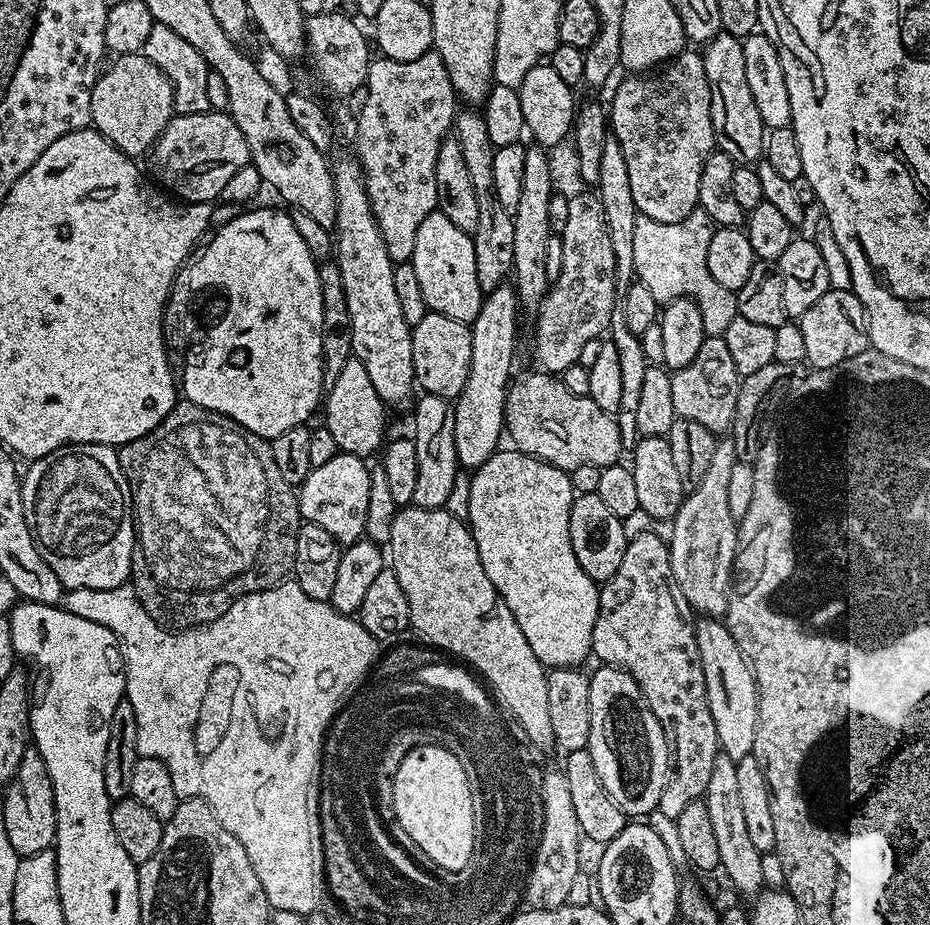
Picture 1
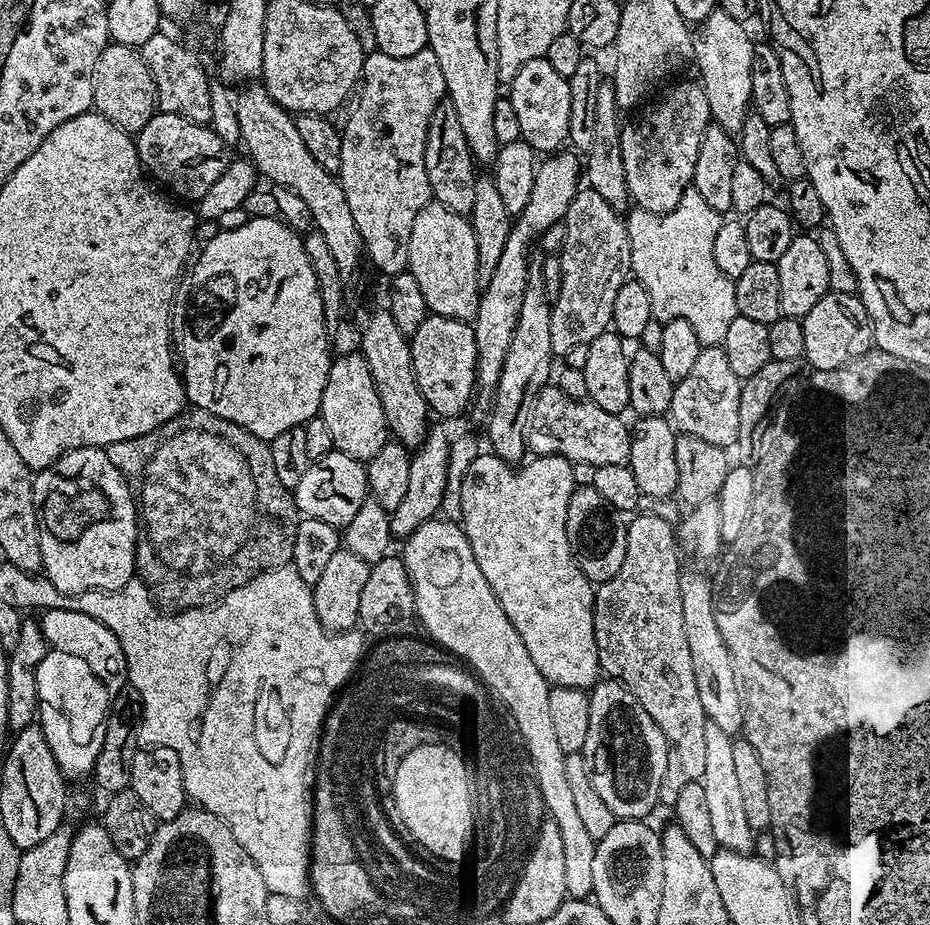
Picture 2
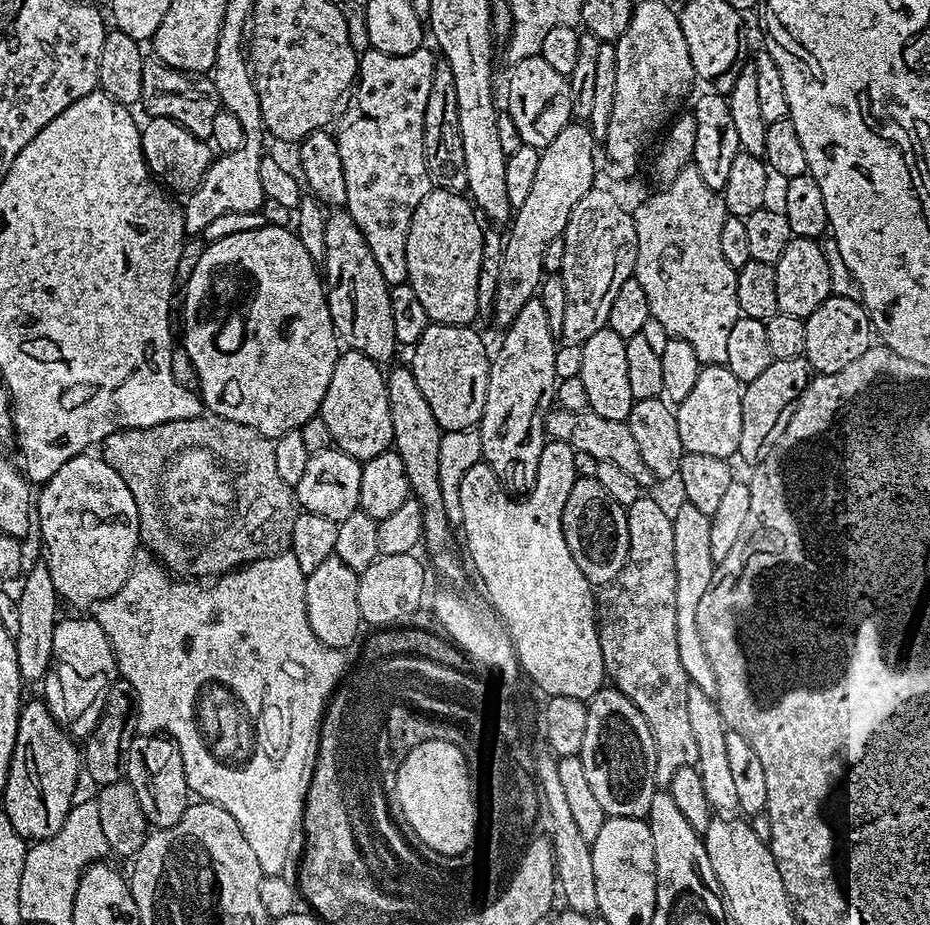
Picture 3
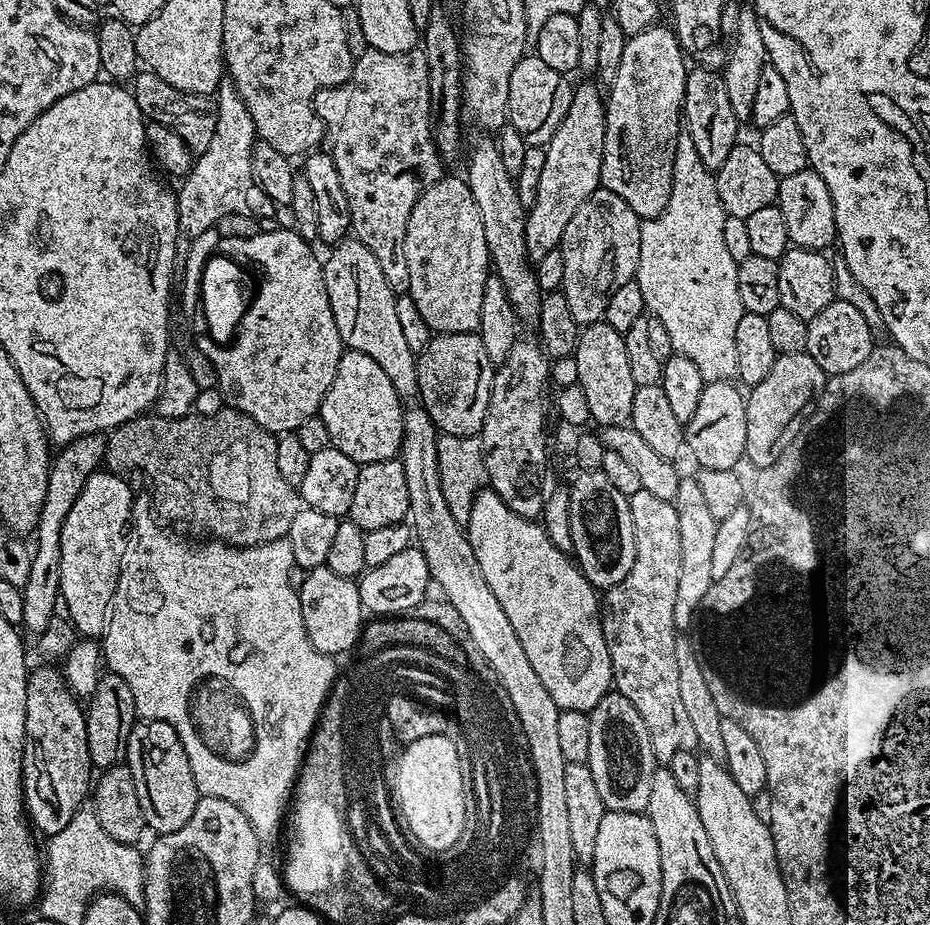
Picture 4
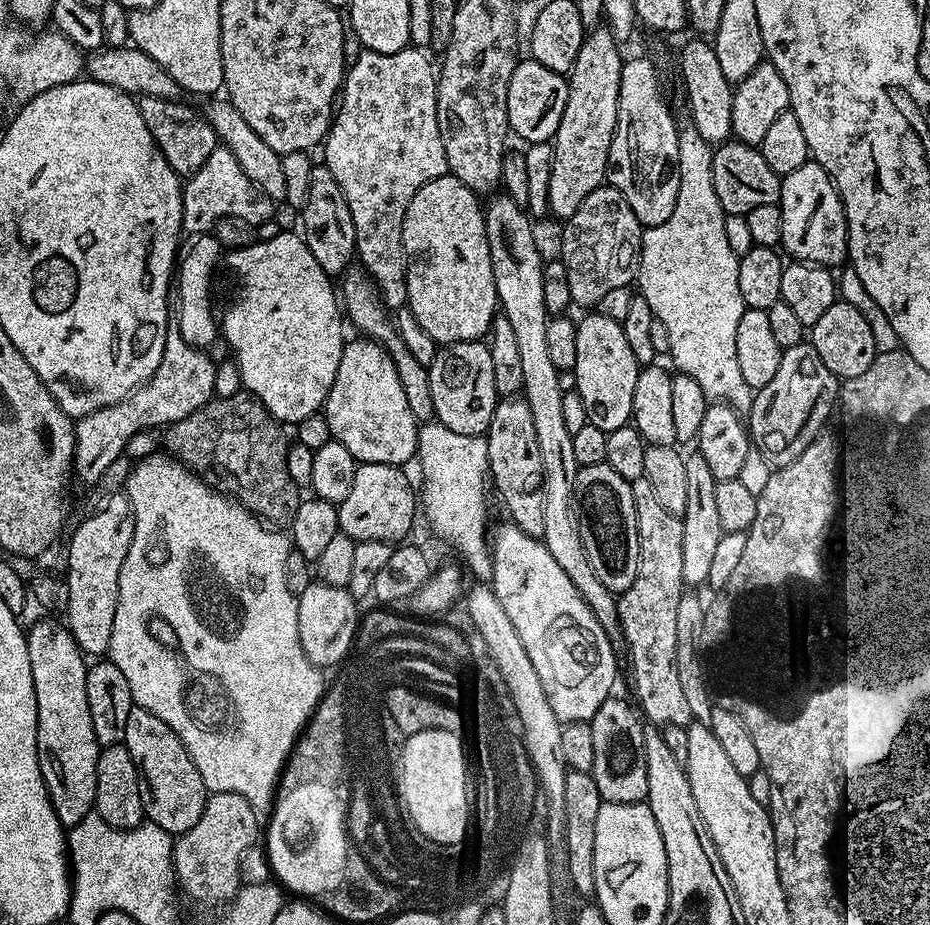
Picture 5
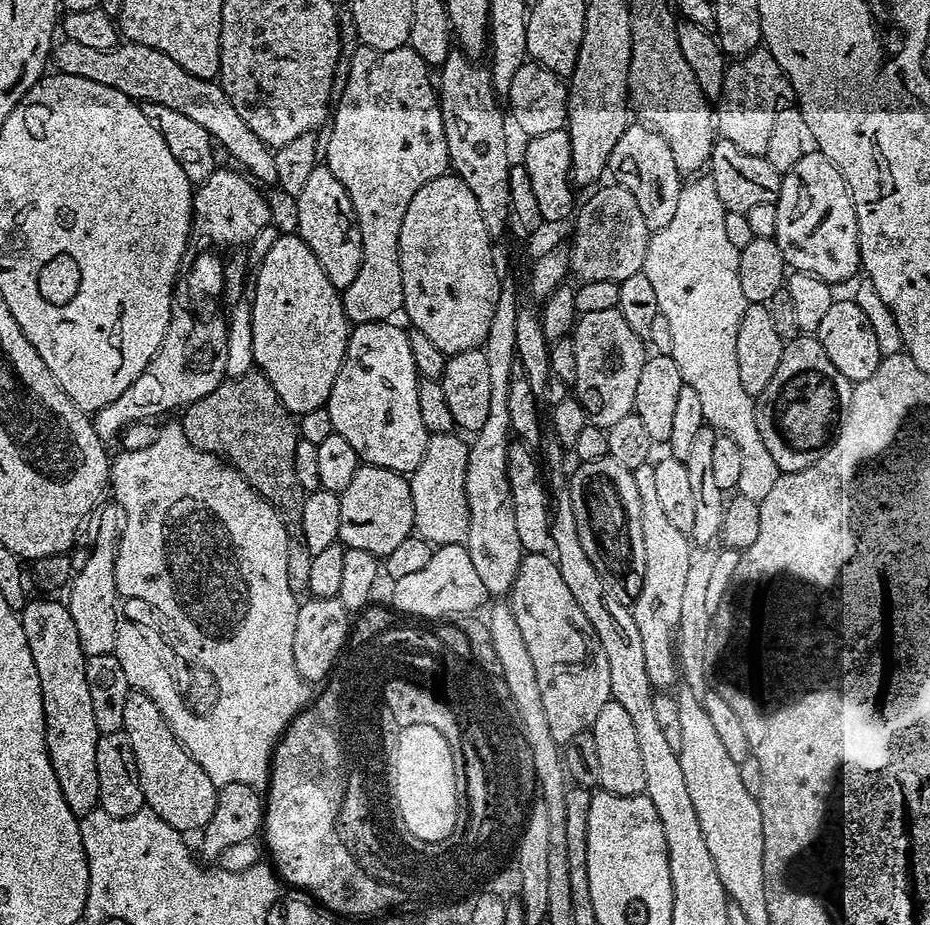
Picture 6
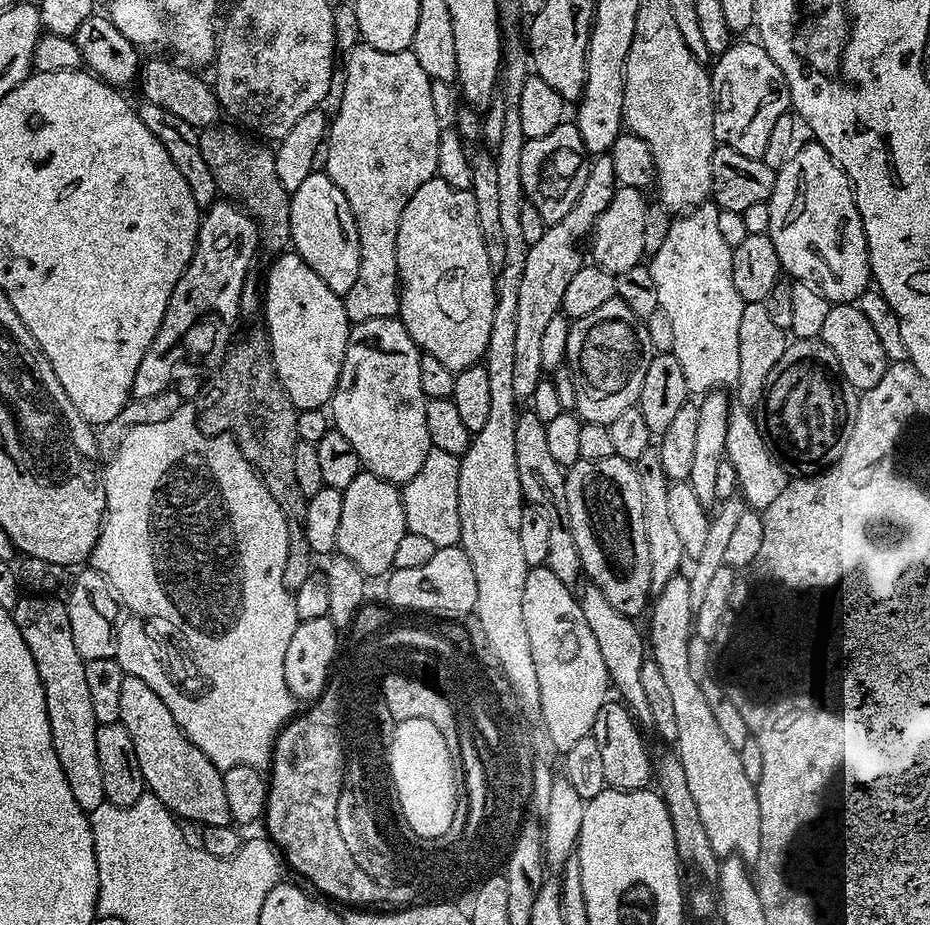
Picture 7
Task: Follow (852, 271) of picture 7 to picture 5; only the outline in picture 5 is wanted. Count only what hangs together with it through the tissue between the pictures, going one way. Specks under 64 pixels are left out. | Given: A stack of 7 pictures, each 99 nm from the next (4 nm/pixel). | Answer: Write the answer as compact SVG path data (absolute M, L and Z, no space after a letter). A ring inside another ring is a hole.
M815 162L798 166L794 174L783 177L780 181L780 213L782 214L783 251L789 252L791 259L806 264L823 264L825 266L843 265L848 260L848 223L844 217L844 203L836 184L828 171Z

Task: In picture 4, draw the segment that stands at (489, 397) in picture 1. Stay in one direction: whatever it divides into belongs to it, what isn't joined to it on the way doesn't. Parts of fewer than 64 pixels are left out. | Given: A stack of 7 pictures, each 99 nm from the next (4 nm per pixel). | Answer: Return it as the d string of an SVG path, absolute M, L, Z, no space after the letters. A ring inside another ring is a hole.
M576 84L566 118L554 130L544 148L546 163L542 166L542 179L534 206L526 212L526 250L533 262L545 258L550 251L559 249L560 239L570 218L578 214L578 206L601 187L602 154L606 138L605 97L592 84Z

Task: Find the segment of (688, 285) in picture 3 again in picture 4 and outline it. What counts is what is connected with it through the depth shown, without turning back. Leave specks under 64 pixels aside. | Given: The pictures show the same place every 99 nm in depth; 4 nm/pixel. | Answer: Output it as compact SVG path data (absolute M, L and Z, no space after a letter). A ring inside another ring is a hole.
M681 127L676 149L674 150L674 182L670 190L670 202L666 202L666 210L662 210L662 214L645 220L640 225L640 253L638 254L638 266L636 267L634 279L642 290L642 298L644 299L647 315L658 318L658 322L662 322L662 327L670 333L670 346L673 353L682 358L690 358L690 362L694 362L694 366L698 366L698 374L702 374L702 378L709 384L719 380L731 381L736 376L738 354L736 353L734 334L738 330L738 321L744 317L745 313L742 306L742 298L738 294L737 264L734 262L734 258L730 258L730 253L726 250L726 242L722 238L725 215L722 198L718 198L718 186L716 185L713 169L708 168L706 162L702 162L702 158L698 155L698 149L694 146L694 141L690 139L690 130L686 127Z

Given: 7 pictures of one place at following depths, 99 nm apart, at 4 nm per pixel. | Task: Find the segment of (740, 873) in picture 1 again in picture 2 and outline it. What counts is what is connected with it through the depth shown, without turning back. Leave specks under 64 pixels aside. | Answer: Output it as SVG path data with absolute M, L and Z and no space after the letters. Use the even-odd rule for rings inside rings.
M714 724L706 726L706 766L702 770L700 785L706 794L708 812L714 829L714 838L720 848L729 848L732 852L751 853L754 848L754 830L746 822L746 813L740 797L740 783L736 780L735 763L732 745L734 737L726 734Z

